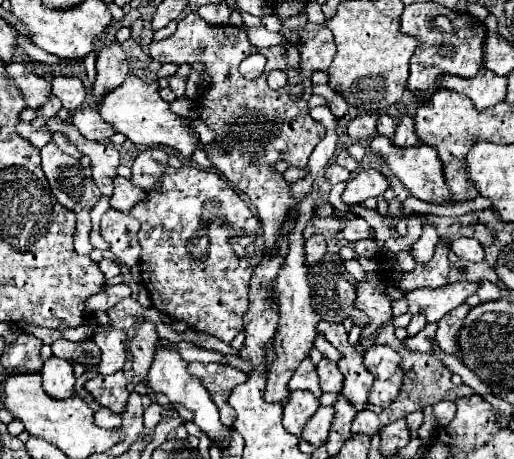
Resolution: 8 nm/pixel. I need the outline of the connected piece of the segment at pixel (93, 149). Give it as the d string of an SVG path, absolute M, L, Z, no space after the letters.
M54 116L52 120L48 120L48 130L50 132L62 132L66 134L72 144L86 154L88 158L92 158L92 178L98 186L98 190L110 198L112 194L112 178L116 176L116 166L120 162L120 154L112 144L102 144L102 142L90 142L84 136L80 136L80 132L76 128L72 128L72 124L68 124L66 120Z

